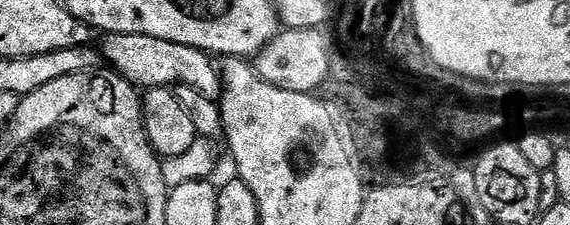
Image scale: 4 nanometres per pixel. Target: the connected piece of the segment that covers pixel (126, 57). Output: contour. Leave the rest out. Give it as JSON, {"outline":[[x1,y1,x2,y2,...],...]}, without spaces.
{"outline":[[103,34,101,40,103,40,102,61,114,73,120,74,125,81,130,82,136,88,188,86,197,92,201,92,201,96,206,98,218,99,220,97,221,74,217,66,211,63,214,61,209,57,206,50,198,50,185,44,173,44,169,40,157,40,153,36,145,36,144,34]]}

